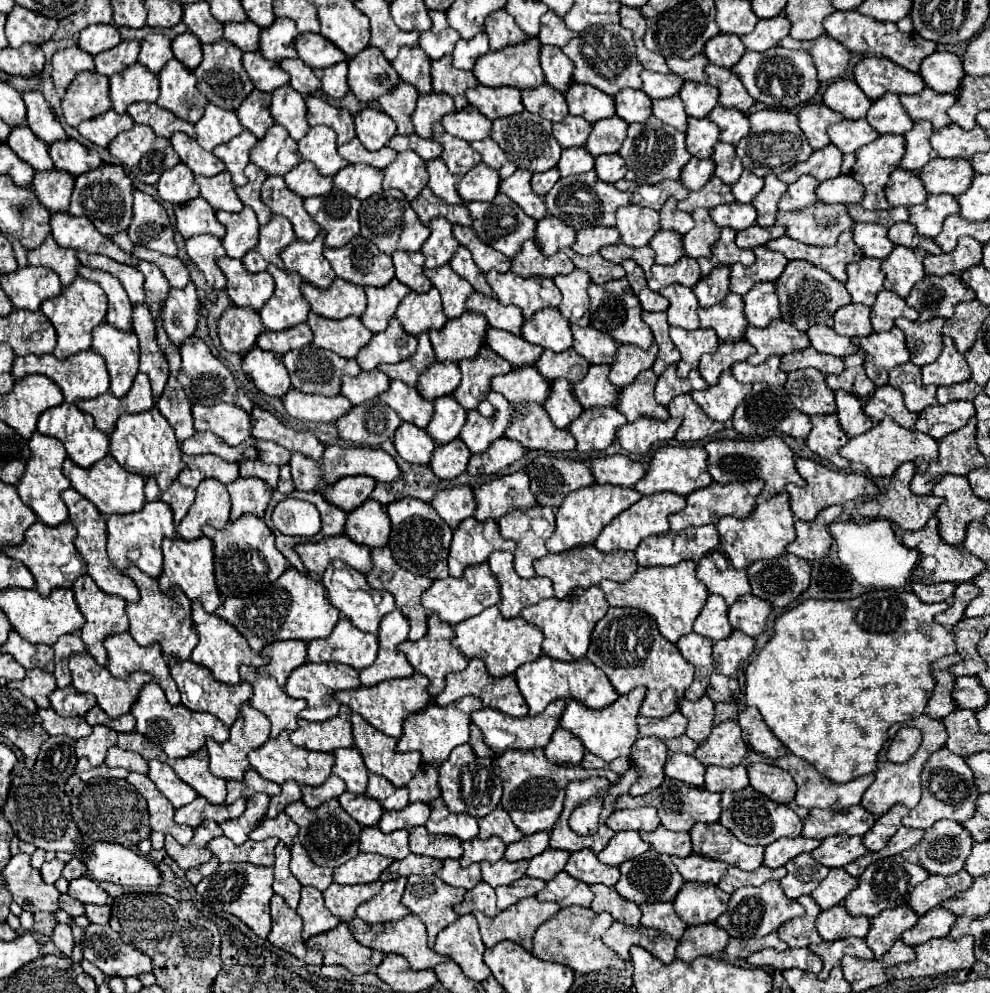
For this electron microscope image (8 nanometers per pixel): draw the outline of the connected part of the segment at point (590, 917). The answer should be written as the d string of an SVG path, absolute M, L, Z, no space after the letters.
M582 906L562 908L556 916L552 916L552 920L546 920L536 930L532 954L538 956L540 960L570 966L578 974L590 974L590 972L598 972L598 970L604 970L604 968L622 970L626 966L624 960L602 942L602 934L610 928L612 922L614 920L608 912L596 914L590 908L582 908Z

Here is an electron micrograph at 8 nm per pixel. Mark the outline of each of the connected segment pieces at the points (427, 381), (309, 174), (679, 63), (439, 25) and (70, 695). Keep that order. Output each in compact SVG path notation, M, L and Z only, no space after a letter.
M434 362L424 372L424 376L420 376L416 390L426 400L436 400L440 396L450 396L460 386L460 380L462 380L462 374L458 364Z
M304 160L284 176L284 182L300 198L320 196L320 194L328 194L332 190L332 178L318 174L314 164L304 162Z
M700 54L700 56L694 56L690 60L684 60L684 58L668 58L668 68L678 74L682 80L692 80L692 82L700 82L704 84L706 82L706 72L704 72L704 66L708 64L706 56Z
M430 12L432 28L420 32L420 48L430 56L430 60L440 60L446 54L452 54L454 44L460 40L460 34L448 24L446 12Z
M56 688L50 694L50 702L56 714L60 716L84 716L88 710L96 706L96 698L92 694L78 694L76 688Z

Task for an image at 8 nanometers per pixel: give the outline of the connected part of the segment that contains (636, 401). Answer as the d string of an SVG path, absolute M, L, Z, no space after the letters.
M644 370L640 376L636 376L634 384L620 390L620 402L616 410L622 412L628 422L634 422L638 418L654 418L666 422L670 418L668 410L658 406L654 400L656 380L658 376L652 370Z

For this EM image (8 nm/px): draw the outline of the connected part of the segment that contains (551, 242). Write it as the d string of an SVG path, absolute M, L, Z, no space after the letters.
M546 216L536 226L536 242L544 256L552 256L560 248L572 246L576 242L576 232L570 226L562 224L558 218Z

